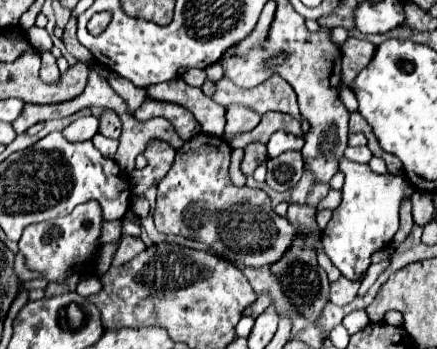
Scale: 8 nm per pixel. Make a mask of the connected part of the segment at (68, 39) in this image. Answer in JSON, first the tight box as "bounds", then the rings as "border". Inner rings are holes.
{"bounds":[63,17,91,64],"border":[[[71,17],[63,30],[63,43],[66,50],[74,56],[78,61],[87,64],[91,53],[79,43],[76,37],[77,19]]]}

